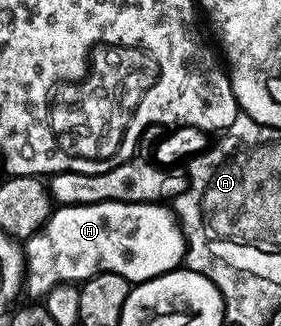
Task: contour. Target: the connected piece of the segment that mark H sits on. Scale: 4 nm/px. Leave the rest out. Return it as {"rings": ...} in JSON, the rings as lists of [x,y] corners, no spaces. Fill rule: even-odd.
{"rings":[[[105,201],[104,203],[94,203],[93,205],[77,205],[76,207],[61,207],[56,206],[46,223],[43,224],[40,231],[34,231],[33,234],[25,241],[23,247],[23,258],[25,260],[25,291],[31,295],[39,295],[45,297],[49,293],[51,287],[56,287],[58,283],[73,283],[76,285],[82,284],[84,279],[92,279],[94,275],[99,275],[103,271],[112,271],[121,277],[125,277],[127,282],[134,285],[136,283],[144,283],[153,277],[161,277],[165,273],[176,270],[184,262],[185,259],[185,244],[182,234],[177,226],[176,220],[173,218],[172,212],[167,211],[159,204],[159,201],[151,201],[155,203],[134,203],[128,201]]]}

